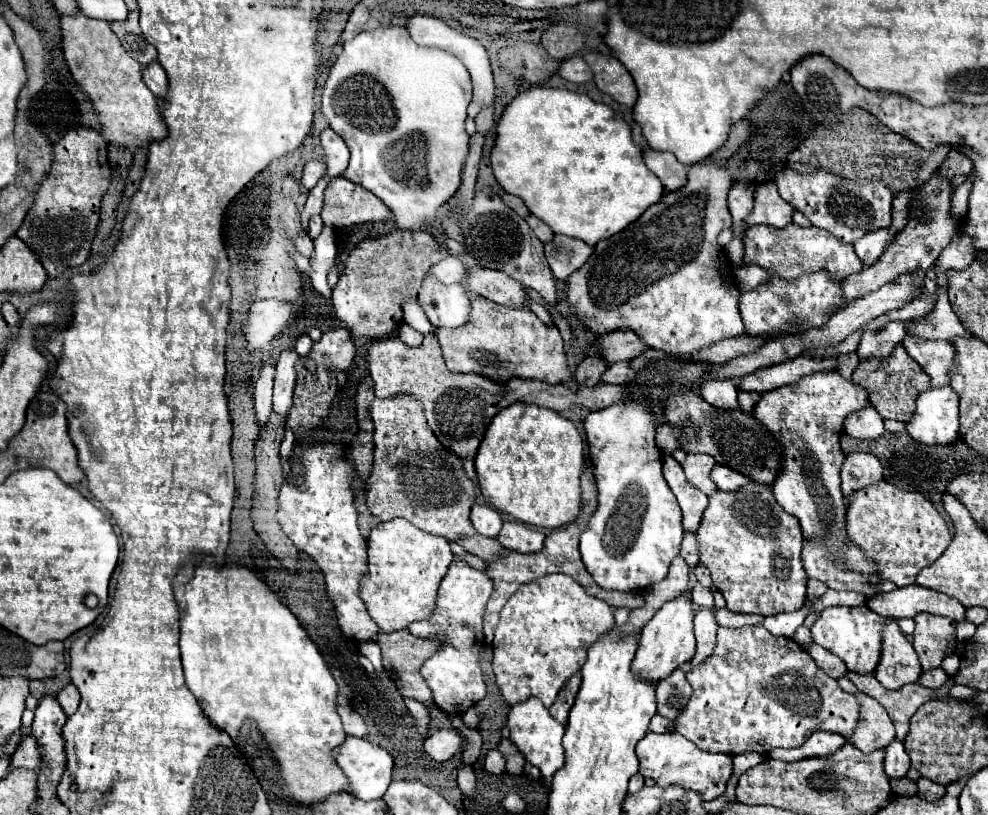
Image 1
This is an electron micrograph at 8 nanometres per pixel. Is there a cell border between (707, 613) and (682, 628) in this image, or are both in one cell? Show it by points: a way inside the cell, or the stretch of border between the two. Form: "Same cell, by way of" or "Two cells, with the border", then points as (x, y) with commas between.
Two cells, with the border (688, 666), (688, 664), (692, 661), (692, 658), (694, 657), (696, 651), (695, 632), (693, 627), (696, 608)

